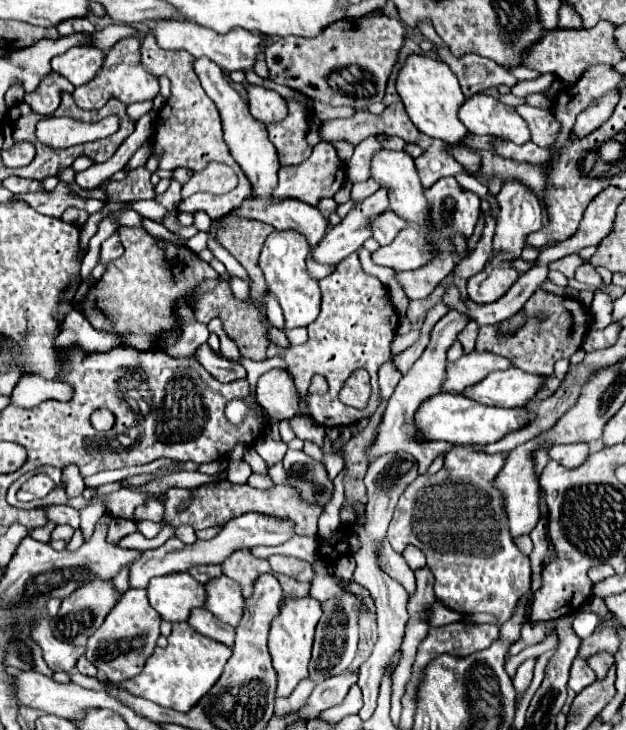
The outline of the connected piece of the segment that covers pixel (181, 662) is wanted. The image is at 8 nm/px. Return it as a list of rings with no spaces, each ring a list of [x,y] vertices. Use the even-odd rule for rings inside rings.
[[[181,622],[181,624],[173,624],[173,632],[169,636],[169,644],[167,648],[155,648],[155,652],[147,658],[145,662],[145,668],[139,676],[133,676],[131,680],[125,680],[125,682],[119,682],[119,684],[113,684],[109,682],[111,686],[117,686],[133,696],[141,696],[141,698],[147,698],[159,706],[167,706],[167,708],[173,708],[177,712],[189,712],[209,690],[211,686],[219,680],[227,660],[231,658],[231,650],[203,634],[199,634],[195,628],[191,628],[187,622]]]

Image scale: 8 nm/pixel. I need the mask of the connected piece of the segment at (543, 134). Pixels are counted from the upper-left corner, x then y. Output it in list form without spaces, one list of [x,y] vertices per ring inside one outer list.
[[[529,104],[517,106],[517,112],[525,118],[525,122],[529,124],[531,130],[531,140],[541,146],[541,148],[553,148],[559,132],[561,132],[561,124],[557,122],[555,114],[551,110],[539,110],[533,108]]]

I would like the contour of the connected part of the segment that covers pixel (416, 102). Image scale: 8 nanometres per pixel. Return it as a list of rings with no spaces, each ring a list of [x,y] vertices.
[[[417,54],[409,56],[407,64],[401,68],[401,72],[397,76],[397,92],[407,108],[411,122],[417,126],[417,130],[431,138],[439,138],[439,140],[447,142],[451,156],[455,156],[455,160],[465,168],[465,172],[471,176],[477,176],[481,170],[481,156],[475,152],[475,148],[469,148],[465,144],[469,130],[457,116],[459,108],[463,106],[465,96],[461,92],[457,76],[451,72],[451,68],[447,64],[443,64],[441,60],[431,60],[431,58],[417,56]]]

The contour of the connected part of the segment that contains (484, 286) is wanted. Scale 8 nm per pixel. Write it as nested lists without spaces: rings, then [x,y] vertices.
[[[505,180],[501,186],[501,192],[495,196],[499,204],[499,216],[497,216],[497,228],[493,236],[493,256],[487,260],[485,268],[469,278],[467,292],[469,298],[475,304],[491,304],[499,300],[507,290],[517,282],[519,272],[513,268],[513,260],[521,256],[521,250],[525,248],[527,236],[537,232],[541,228],[541,206],[537,202],[537,196],[519,180]]]

